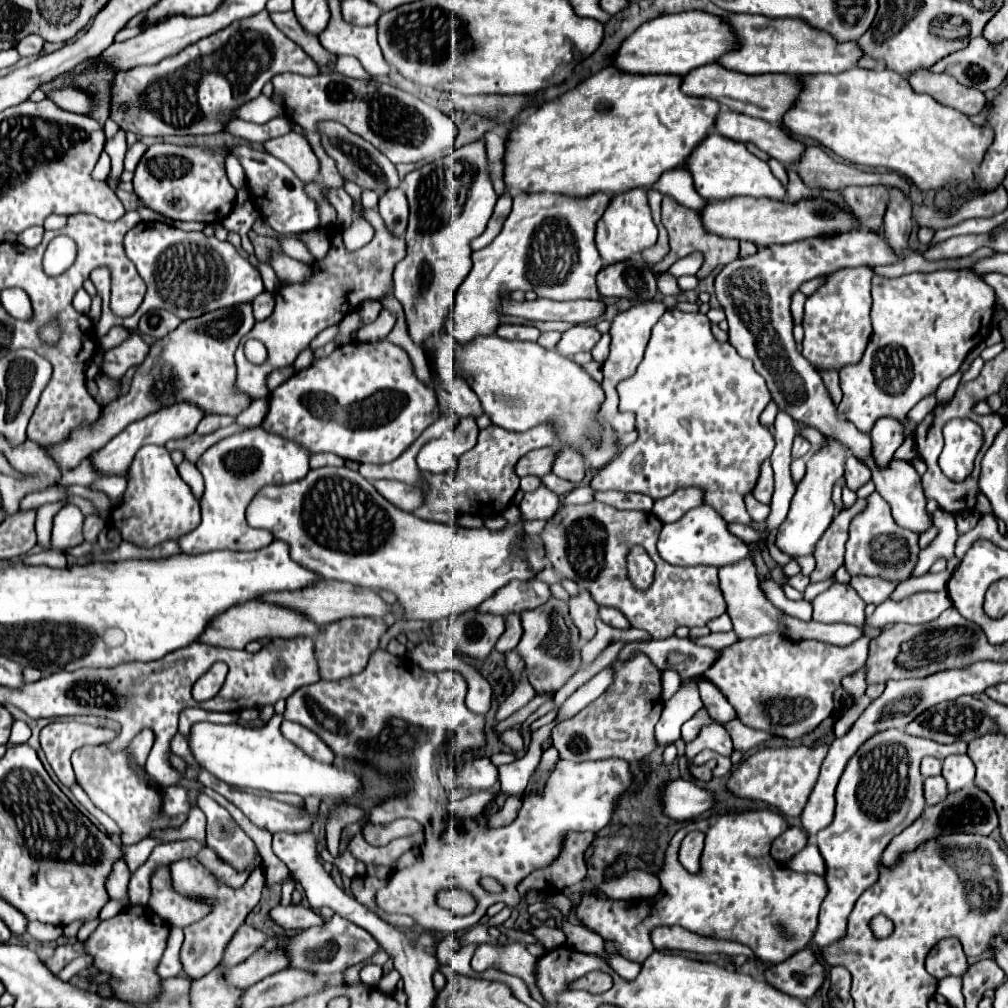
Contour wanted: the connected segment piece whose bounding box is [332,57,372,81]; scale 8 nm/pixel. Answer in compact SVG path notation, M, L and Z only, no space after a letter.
M338 57L336 65L332 71L338 71L338 73L344 73L348 77L354 77L354 79L364 79L364 81L372 81L372 77L368 77L368 73L364 71L364 67L360 67L360 61L358 59L346 59L346 57Z

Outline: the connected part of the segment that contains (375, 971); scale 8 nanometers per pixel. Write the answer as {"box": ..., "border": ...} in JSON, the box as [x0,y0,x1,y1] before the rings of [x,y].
{"box":[360,963,382,987],"border":[[[366,963],[360,971],[360,979],[362,979],[362,983],[366,983],[370,987],[378,987],[378,981],[382,979],[382,967],[374,965],[374,963]]]}

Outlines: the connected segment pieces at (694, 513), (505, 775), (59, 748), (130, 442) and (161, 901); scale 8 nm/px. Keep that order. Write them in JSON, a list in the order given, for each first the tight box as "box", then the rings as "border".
[{"box":[658,505,748,565],"border":[[[700,505],[688,511],[682,519],[666,523],[660,531],[658,553],[672,565],[728,565],[748,555],[748,545],[728,531],[728,523],[710,505]]]},{"box":[500,721,558,797],"border":[[[552,721],[544,727],[540,727],[538,731],[532,733],[532,741],[528,745],[528,751],[526,755],[520,759],[520,761],[514,761],[510,765],[500,765],[500,787],[502,787],[502,793],[508,797],[508,795],[524,795],[526,791],[526,785],[530,781],[530,775],[534,773],[538,761],[540,761],[540,755],[542,755],[542,741],[550,737],[552,729],[558,725],[558,721]]]},{"box":[40,721,116,787],"border":[[[56,721],[42,729],[40,745],[56,777],[68,787],[76,783],[74,771],[70,765],[72,751],[88,743],[108,743],[114,737],[116,733],[112,729],[92,727],[92,725],[84,725],[76,721]]]},{"box":[90,403,204,479],"border":[[[174,403],[174,405],[168,405],[144,419],[138,419],[134,421],[132,425],[128,425],[120,435],[116,435],[112,441],[108,441],[102,449],[94,451],[90,455],[90,463],[100,463],[100,469],[102,469],[102,477],[124,477],[128,479],[130,475],[130,465],[132,465],[132,459],[136,455],[136,451],[146,445],[146,443],[152,443],[152,445],[164,445],[166,441],[170,439],[180,439],[180,437],[186,437],[186,435],[192,435],[196,425],[200,423],[200,419],[204,417],[204,411],[200,411],[200,407],[196,407],[194,403]]]},{"box":[148,867,210,927],"border":[[[158,867],[156,873],[152,875],[152,897],[148,907],[166,923],[176,927],[186,927],[198,921],[210,909],[208,905],[204,907],[204,903],[182,897],[180,893],[174,891],[168,867]]]}]

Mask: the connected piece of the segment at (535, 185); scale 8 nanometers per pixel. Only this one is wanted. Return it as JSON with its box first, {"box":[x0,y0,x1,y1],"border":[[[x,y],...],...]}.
{"box":[504,67,722,195],"border":[[[606,67],[598,71],[596,75],[582,81],[574,91],[564,93],[562,97],[542,103],[532,115],[528,115],[520,127],[510,135],[506,141],[506,159],[504,159],[504,183],[516,191],[550,191],[550,193],[564,193],[564,195],[590,195],[594,191],[608,191],[608,193],[622,193],[632,187],[648,187],[654,185],[662,173],[668,169],[680,167],[686,163],[692,149],[696,149],[704,137],[710,135],[716,123],[716,115],[720,113],[722,105],[708,97],[686,97],[686,93],[680,89],[682,77],[680,75],[654,75],[654,73],[628,73],[618,67]]]}

